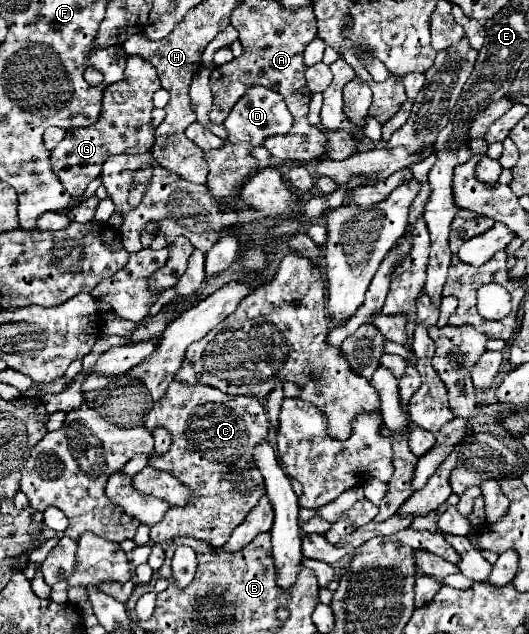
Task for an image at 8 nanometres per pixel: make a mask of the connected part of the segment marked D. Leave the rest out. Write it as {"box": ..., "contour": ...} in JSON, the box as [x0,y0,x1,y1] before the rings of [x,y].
{"box":[205,87,293,207],"contour":[[[251,87],[249,93],[245,93],[245,97],[241,97],[241,101],[237,101],[237,105],[233,107],[233,111],[229,113],[229,117],[223,125],[229,131],[229,139],[225,141],[223,149],[205,153],[205,161],[209,165],[207,187],[221,205],[233,207],[235,193],[257,171],[257,159],[251,157],[251,151],[257,145],[261,145],[269,135],[289,133],[289,129],[293,125],[293,117],[281,95],[277,95],[275,91],[265,89],[265,87]]]}

